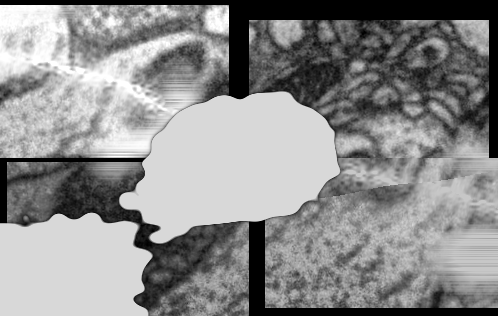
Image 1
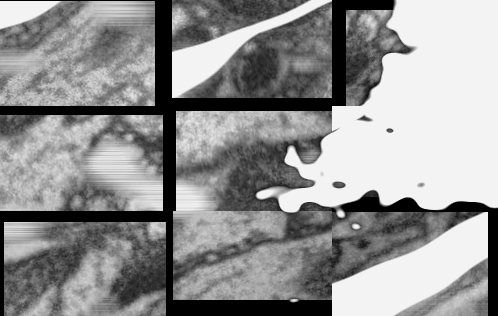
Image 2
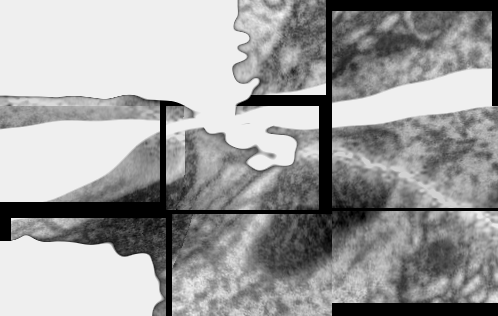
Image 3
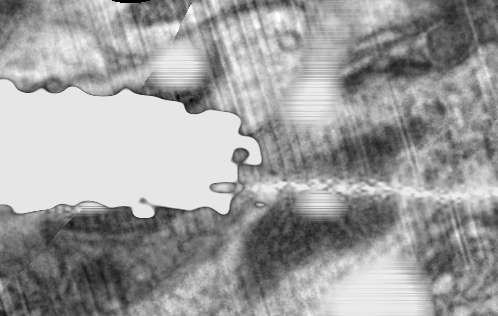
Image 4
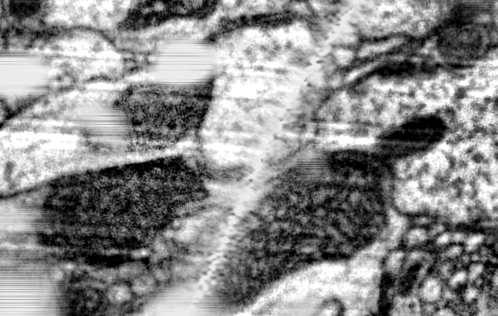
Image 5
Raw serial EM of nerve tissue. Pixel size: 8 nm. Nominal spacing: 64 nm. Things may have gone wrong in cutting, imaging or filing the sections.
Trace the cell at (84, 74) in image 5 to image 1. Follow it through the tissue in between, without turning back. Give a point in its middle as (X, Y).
(6, 21)

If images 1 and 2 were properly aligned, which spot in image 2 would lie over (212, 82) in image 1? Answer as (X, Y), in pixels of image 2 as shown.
(82, 275)

